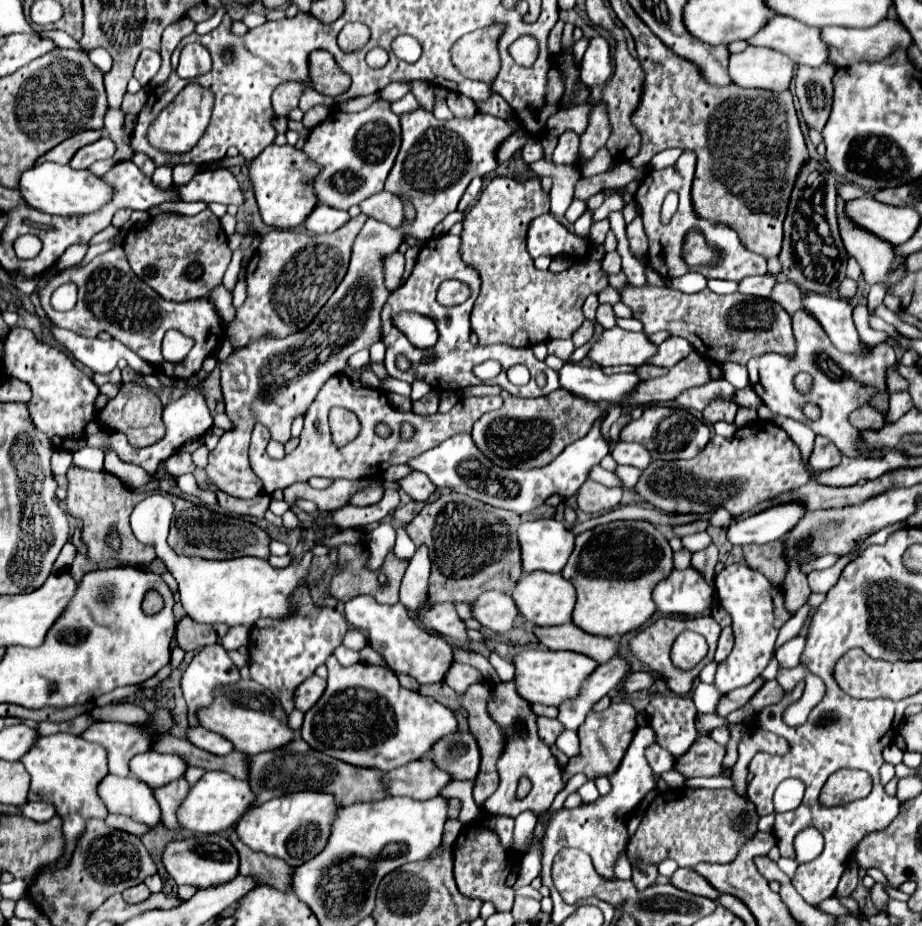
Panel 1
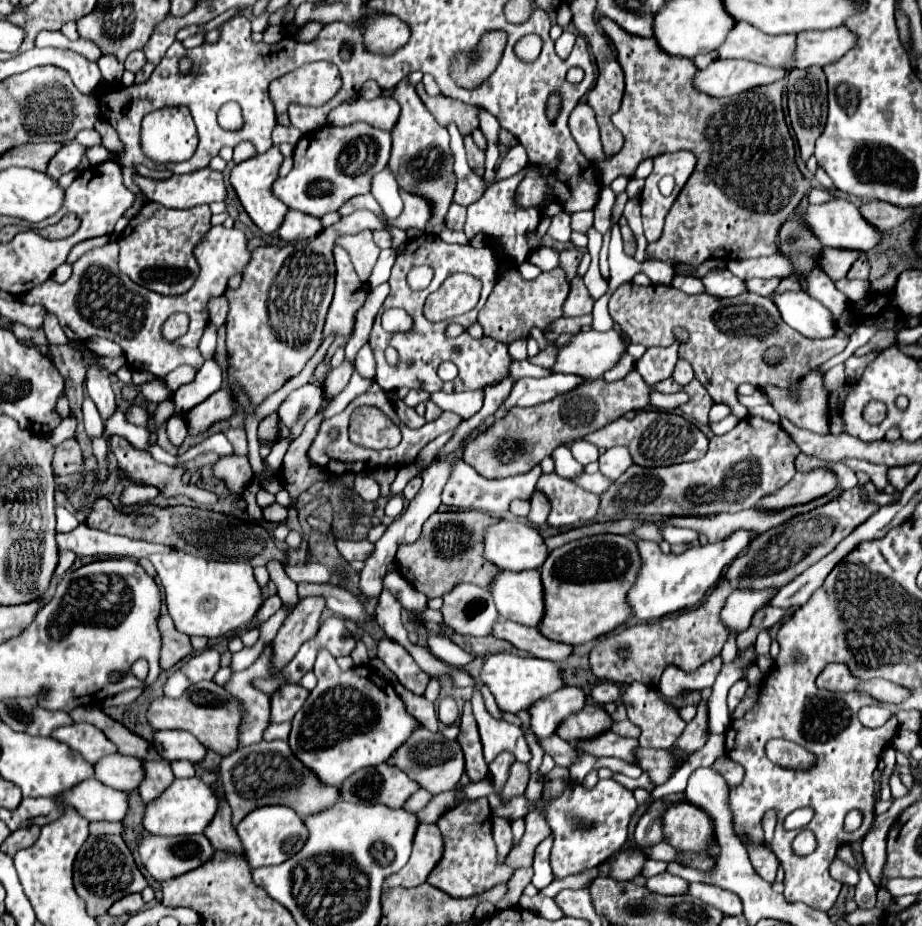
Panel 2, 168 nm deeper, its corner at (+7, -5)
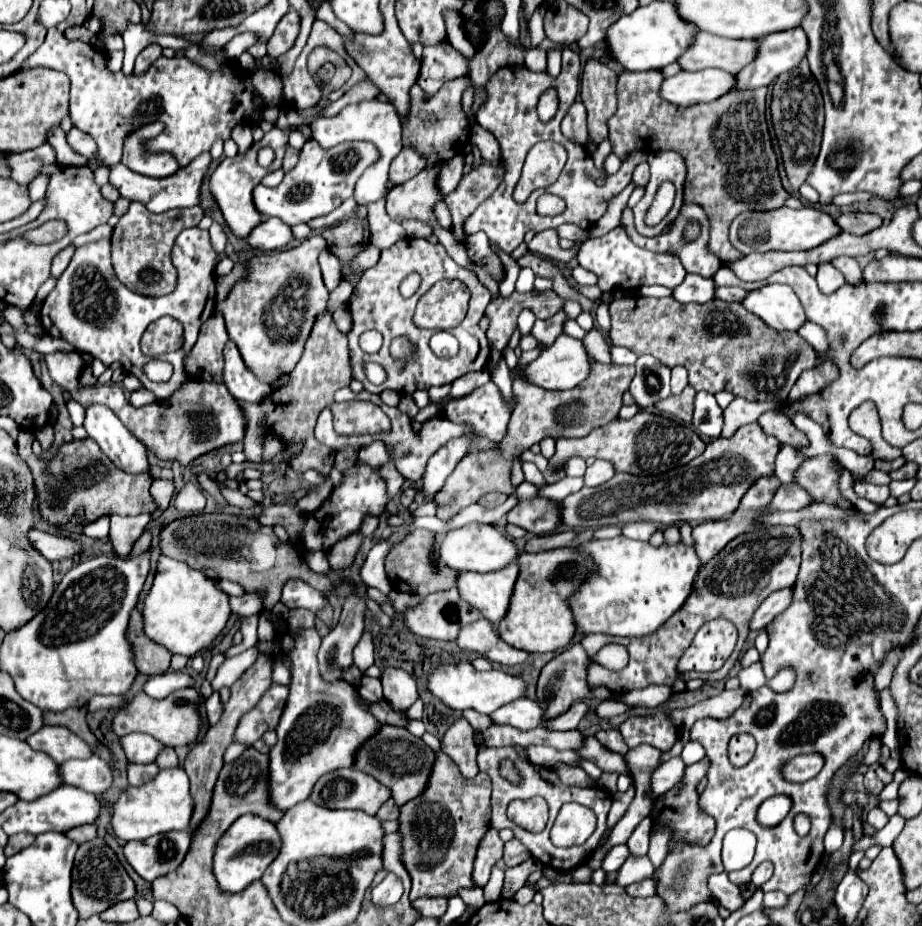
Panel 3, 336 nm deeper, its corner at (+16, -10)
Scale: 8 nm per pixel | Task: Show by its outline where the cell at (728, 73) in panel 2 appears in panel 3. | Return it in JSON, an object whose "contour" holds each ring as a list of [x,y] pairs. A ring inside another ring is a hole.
{"contour":[[[704,69],[696,73],[680,71],[678,75],[664,79],[660,87],[660,97],[668,103],[692,107],[730,93],[734,83],[736,79],[730,73],[718,69]]]}

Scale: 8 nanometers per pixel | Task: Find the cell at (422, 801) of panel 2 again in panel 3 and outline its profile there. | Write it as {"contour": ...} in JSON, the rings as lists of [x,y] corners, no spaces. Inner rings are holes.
{"contour":[[[388,799],[388,801],[380,807],[380,811],[376,813],[376,819],[380,819],[380,821],[384,823],[384,821],[398,819],[398,815],[400,815],[400,807],[398,807],[398,805],[394,805],[394,801],[392,801],[392,799]]]}

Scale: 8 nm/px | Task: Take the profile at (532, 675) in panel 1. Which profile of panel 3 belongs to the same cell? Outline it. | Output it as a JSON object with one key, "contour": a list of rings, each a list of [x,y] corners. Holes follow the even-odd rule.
{"contour":[[[460,661],[460,663],[450,663],[450,665],[438,665],[428,673],[428,691],[438,697],[448,709],[454,711],[464,711],[464,709],[474,709],[478,713],[490,715],[502,705],[524,697],[526,683],[514,675],[508,675],[504,671],[492,669],[488,673],[476,671],[472,663]]]}

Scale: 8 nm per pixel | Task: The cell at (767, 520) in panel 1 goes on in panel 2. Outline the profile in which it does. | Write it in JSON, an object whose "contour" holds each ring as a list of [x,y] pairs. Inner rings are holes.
{"contour":[[[737,530],[731,536],[715,542],[715,544],[697,544],[687,548],[683,554],[663,554],[659,550],[659,544],[639,540],[639,552],[643,558],[643,568],[639,572],[637,582],[629,590],[629,604],[635,612],[635,618],[639,620],[657,620],[665,614],[685,610],[689,606],[695,606],[703,600],[705,592],[717,582],[721,576],[721,570],[729,566],[741,552],[745,552],[745,546],[749,546],[749,540],[753,540],[753,530]]]}

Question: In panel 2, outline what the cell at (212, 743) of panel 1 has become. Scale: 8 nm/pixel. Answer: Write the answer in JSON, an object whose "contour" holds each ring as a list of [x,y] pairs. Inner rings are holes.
{"contour":[[[161,730],[155,734],[155,744],[159,752],[173,760],[189,760],[189,762],[201,762],[207,754],[207,748],[193,738],[193,734],[183,730]]]}

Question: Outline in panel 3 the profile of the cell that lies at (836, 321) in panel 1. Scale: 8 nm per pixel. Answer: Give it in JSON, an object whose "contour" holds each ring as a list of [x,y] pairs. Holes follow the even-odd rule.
{"contour":[[[764,285],[760,289],[748,291],[744,297],[744,307],[758,315],[764,323],[768,323],[776,331],[796,331],[804,321],[804,309],[788,285]]]}

